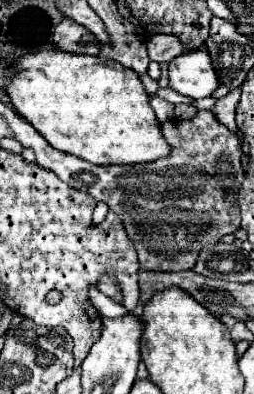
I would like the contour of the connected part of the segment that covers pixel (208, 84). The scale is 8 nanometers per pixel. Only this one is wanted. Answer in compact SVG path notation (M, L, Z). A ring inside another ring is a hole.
M205 47L185 51L183 55L175 57L169 63L169 81L171 89L193 99L209 97L221 85Z

